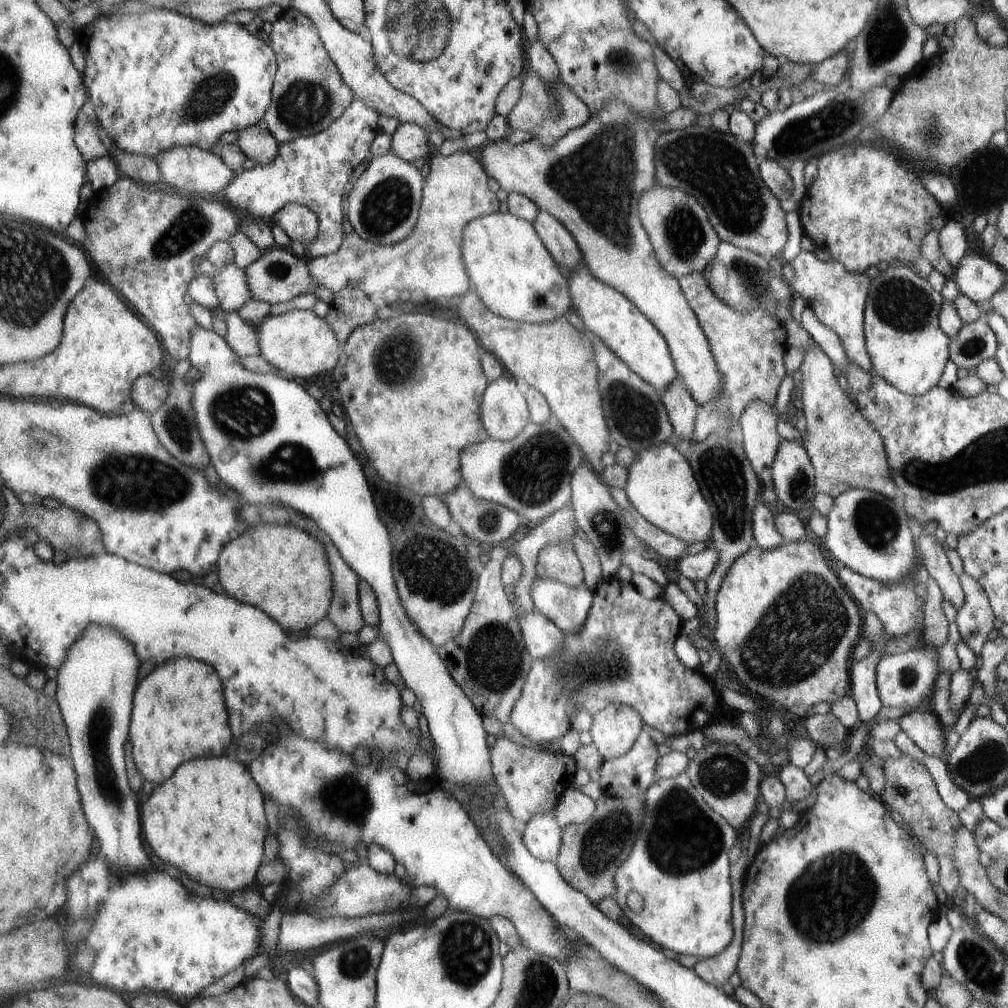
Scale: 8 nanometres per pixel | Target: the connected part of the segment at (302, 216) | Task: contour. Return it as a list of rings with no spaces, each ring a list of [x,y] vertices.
[[[288,205],[275,214],[273,223],[280,223],[294,241],[309,249],[321,233],[319,216],[304,205]]]

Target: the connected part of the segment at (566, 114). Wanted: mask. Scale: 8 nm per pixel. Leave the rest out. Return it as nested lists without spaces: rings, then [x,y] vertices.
[[[528,71],[524,76],[523,95],[520,104],[509,116],[512,131],[531,132],[533,138],[542,141],[547,147],[554,146],[571,130],[587,125],[593,117],[589,106],[561,78],[556,85],[548,85],[535,71]]]

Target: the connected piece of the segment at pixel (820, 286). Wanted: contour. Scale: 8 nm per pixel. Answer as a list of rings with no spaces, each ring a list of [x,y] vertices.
[[[804,247],[790,262],[794,269],[794,278],[789,286],[795,297],[802,296],[814,311],[816,318],[826,328],[830,328],[840,339],[843,351],[850,363],[870,372],[873,366],[866,352],[863,333],[863,314],[868,298],[870,279],[866,274],[848,272],[839,262],[824,262],[812,252],[811,247]]]

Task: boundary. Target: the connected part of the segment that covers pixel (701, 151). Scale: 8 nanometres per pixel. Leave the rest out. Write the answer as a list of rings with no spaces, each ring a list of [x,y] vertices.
[[[697,122],[685,129],[660,135],[656,150],[658,183],[695,196],[704,205],[710,224],[722,241],[762,255],[768,261],[774,256],[780,257],[788,240],[786,213],[782,211],[780,201],[768,190],[759,174],[760,159],[755,155],[750,143],[738,142],[732,133],[723,133],[706,126],[704,122]]]

